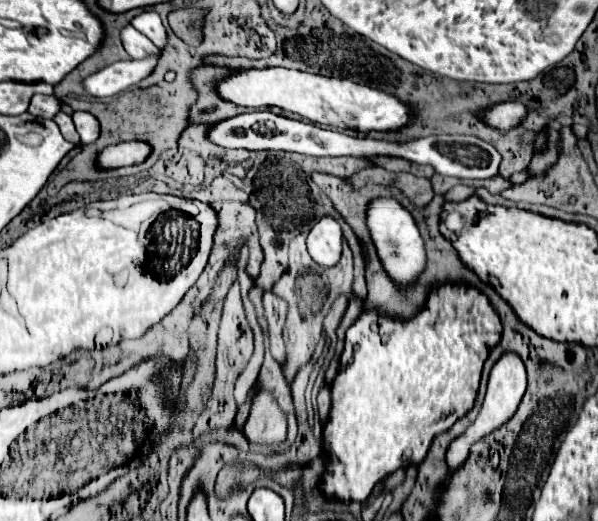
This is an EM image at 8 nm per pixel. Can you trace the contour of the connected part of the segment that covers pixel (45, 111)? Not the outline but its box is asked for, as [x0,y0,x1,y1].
[30,95,60,119]

